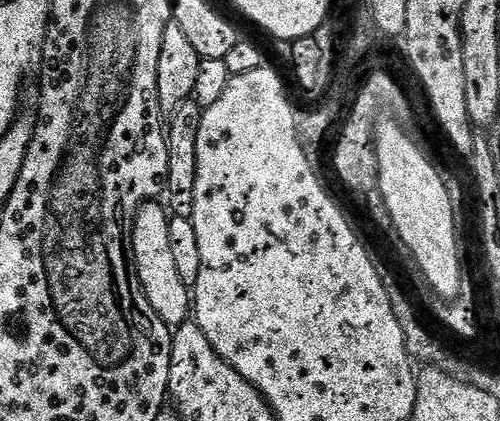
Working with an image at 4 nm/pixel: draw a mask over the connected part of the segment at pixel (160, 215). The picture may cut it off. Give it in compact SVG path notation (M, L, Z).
M147 200L138 210L132 227L132 257L136 263L140 289L146 294L146 302L150 302L158 318L162 318L162 322L172 330L189 323L194 300L170 255L170 213L163 203Z

